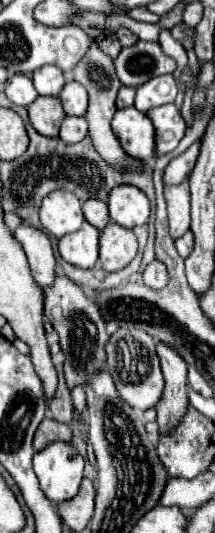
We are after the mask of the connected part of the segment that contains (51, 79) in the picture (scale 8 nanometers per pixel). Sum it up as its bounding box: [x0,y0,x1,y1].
[33,65,67,97]

